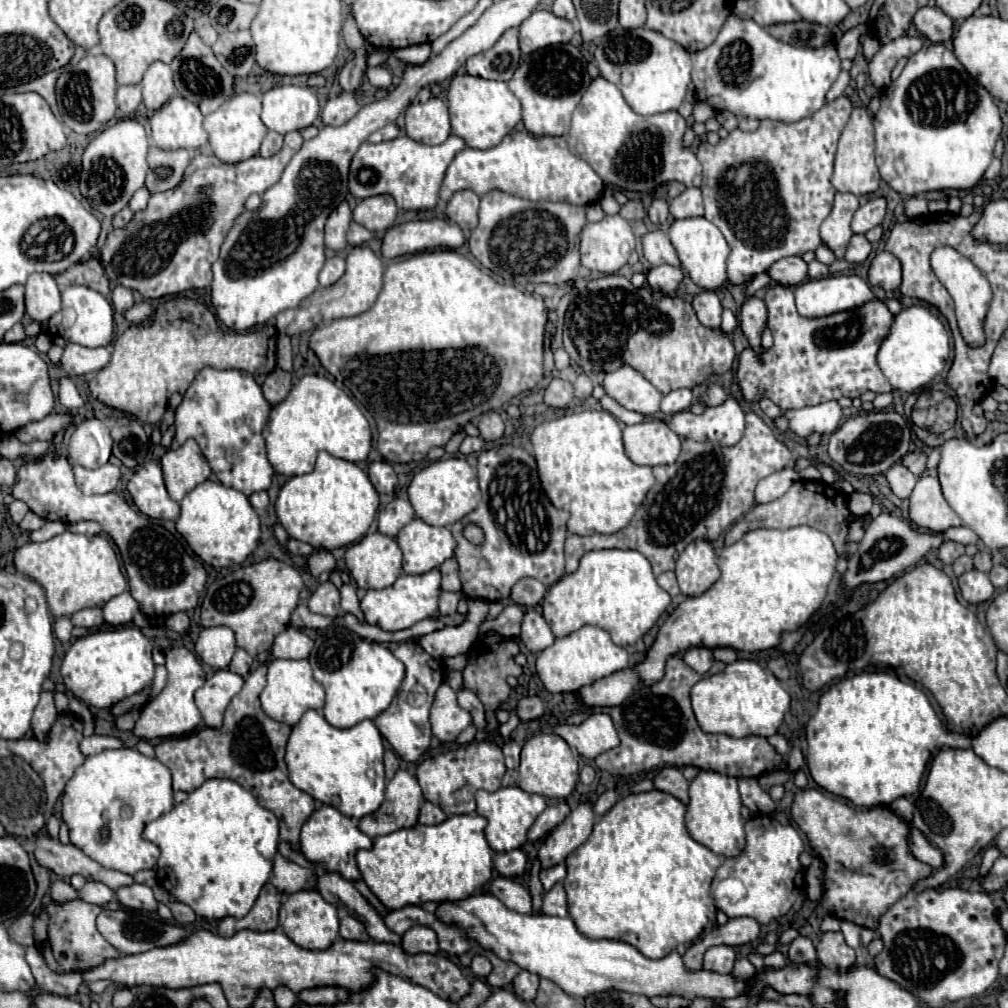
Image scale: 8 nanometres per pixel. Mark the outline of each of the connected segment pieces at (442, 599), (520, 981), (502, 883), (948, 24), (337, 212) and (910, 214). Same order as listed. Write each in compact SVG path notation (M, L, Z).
M441 592L439 596L439 612L441 614L455 614L459 600L463 600L463 592Z
M521 970L513 980L513 990L515 990L515 996L525 1002L535 1000L537 990L539 990L539 976L527 970Z
M499 876L491 882L489 892L493 896L497 896L509 910L519 912L519 914L531 914L531 894L529 890L525 890L519 882Z
M919 8L913 18L915 28L931 42L949 42L953 34L953 20L939 8Z
M341 202L327 218L325 224L325 246L333 248L337 252L347 248L347 240L345 240L345 232L347 226L351 222L351 208L347 202Z
M915 196L915 198L909 198L905 202L905 216L907 218L917 218L921 214L927 214L927 198L925 196Z

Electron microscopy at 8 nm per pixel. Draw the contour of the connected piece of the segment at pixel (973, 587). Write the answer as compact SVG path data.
M971 570L971 572L961 574L959 576L959 590L961 590L961 596L971 604L987 602L995 592L989 576L979 570Z

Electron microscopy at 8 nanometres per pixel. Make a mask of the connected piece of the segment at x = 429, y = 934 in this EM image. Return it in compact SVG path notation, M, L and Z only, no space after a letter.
M425 926L409 928L409 932L405 932L401 936L401 948L405 948L405 952L409 952L409 954L419 954L419 952L435 954L439 950L435 932Z

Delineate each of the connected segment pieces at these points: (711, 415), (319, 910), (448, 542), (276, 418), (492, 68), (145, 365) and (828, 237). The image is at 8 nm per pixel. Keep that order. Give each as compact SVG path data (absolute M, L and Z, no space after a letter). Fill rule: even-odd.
M727 396L723 404L705 408L701 416L695 416L689 410L673 414L669 420L669 428L683 438L713 440L717 444L733 446L743 436L745 412L735 396Z
M301 890L301 892L289 894L289 898L281 906L279 924L281 924L283 932L295 944L301 944L301 948L309 948L309 950L329 948L329 944L333 944L339 936L337 908L333 904L329 904L327 900L323 900L323 896L317 890Z
M413 518L397 534L397 544L403 552L405 574L425 574L439 568L447 558L453 556L455 540L449 528L429 526L419 518Z
M303 376L289 392L289 396L271 408L269 422L263 430L263 438L267 444L267 458L277 474L297 476L309 474L315 468L317 452L325 450L335 458L343 458L349 462L363 462L371 450L371 428L361 408L342 388L337 388L331 380L321 376Z
M509 28L493 48L471 56L465 68L471 76L481 76L489 80L509 80L519 64L519 56L519 28Z
M191 298L173 300L159 310L159 318L151 324L129 326L113 344L111 362L95 374L89 382L91 394L103 404L129 412L143 424L159 424L163 416L163 406L171 394L183 394L193 382L195 374L211 366L215 370L243 370L249 374L259 374L265 368L269 354L269 340L277 334L275 326L267 324L263 330L255 332L223 332L215 316L199 302ZM183 306L191 306L191 320L183 314Z
M835 194L835 206L831 208L831 214L821 224L821 240L825 246L833 250L837 260L845 256L845 248L853 236L849 222L859 208L859 198L855 194Z

